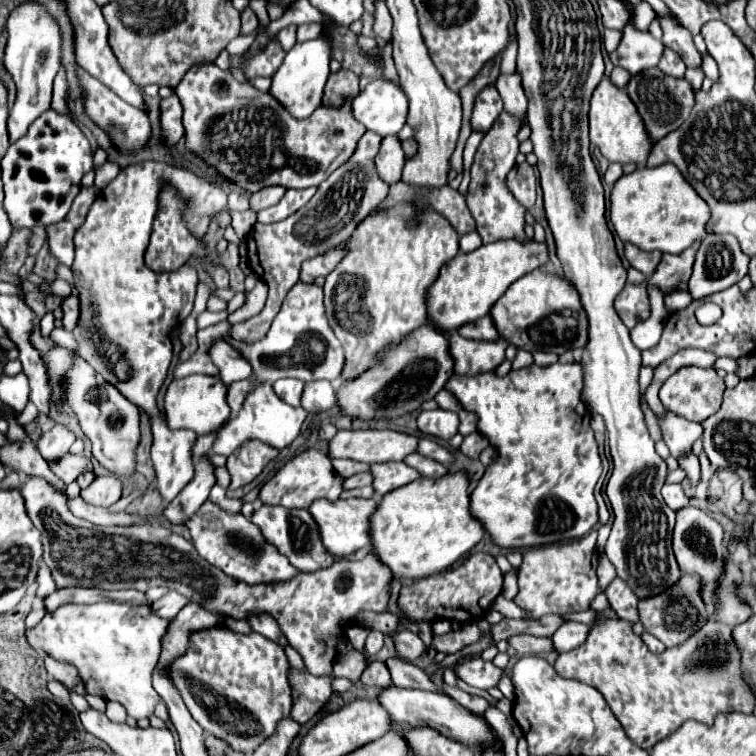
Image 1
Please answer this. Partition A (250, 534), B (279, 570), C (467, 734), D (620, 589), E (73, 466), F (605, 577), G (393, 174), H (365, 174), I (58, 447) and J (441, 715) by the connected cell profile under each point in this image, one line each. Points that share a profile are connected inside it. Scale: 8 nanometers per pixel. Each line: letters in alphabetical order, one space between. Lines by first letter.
A B
C J
D
E
F
G
H
I

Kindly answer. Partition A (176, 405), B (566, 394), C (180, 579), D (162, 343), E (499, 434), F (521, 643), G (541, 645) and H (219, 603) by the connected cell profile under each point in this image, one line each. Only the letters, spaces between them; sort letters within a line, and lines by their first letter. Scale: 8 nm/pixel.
A
B E
C H
D
F G

